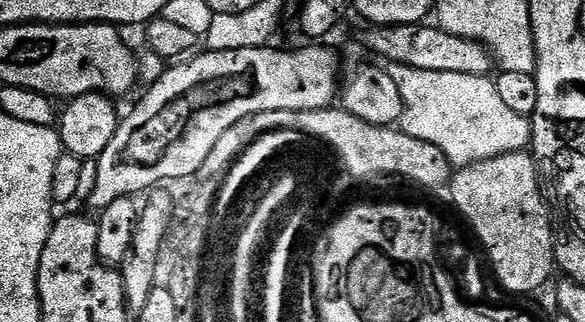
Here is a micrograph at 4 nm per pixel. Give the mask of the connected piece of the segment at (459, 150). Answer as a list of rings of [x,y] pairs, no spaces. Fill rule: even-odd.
[[[388,64],[386,70],[393,83],[397,83],[397,91],[401,91],[403,100],[403,114],[397,122],[398,128],[413,135],[413,139],[425,139],[425,143],[441,147],[452,167],[481,163],[485,159],[497,159],[509,153],[522,153],[530,146],[530,117],[517,115],[517,111],[505,104],[490,76],[478,77],[453,71],[421,71],[417,67],[393,64]]]

